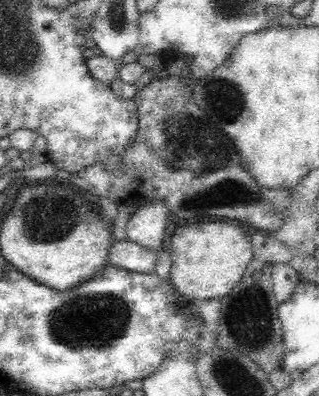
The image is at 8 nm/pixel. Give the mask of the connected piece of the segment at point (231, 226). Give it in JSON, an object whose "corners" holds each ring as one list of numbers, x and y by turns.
{"corners":[[203,222,187,226,171,236,171,282,183,296,203,302,227,296,250,270,254,252,245,227,236,222]]}

